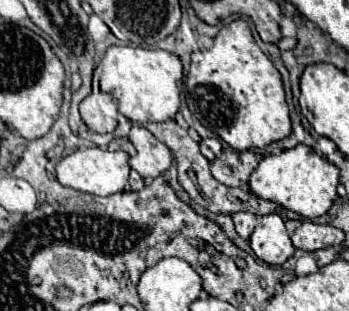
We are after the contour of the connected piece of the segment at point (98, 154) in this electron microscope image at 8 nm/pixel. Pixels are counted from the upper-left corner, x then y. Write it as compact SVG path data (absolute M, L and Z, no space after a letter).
M83 147L77 149L69 155L65 155L59 163L57 163L57 179L67 185L73 187L77 191L83 193L93 193L93 195L111 195L117 191L123 191L127 185L127 177L129 177L129 163L127 163L129 155L125 151L109 151L103 147Z

